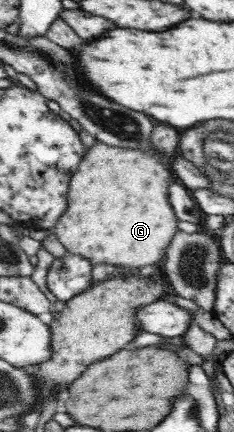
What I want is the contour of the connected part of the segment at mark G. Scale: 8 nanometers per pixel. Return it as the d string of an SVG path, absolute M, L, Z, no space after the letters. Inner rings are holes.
M156 125L152 131L154 153L143 153L136 149L119 149L96 143L79 163L76 173L69 183L66 199L68 205L64 209L58 223L52 228L57 239L66 251L86 258L90 265L98 264L128 267L128 269L142 269L147 265L162 265L165 260L163 251L170 245L177 232L178 218L168 202L168 185L177 181L172 174L166 159L178 155L179 138L182 129L170 125Z

